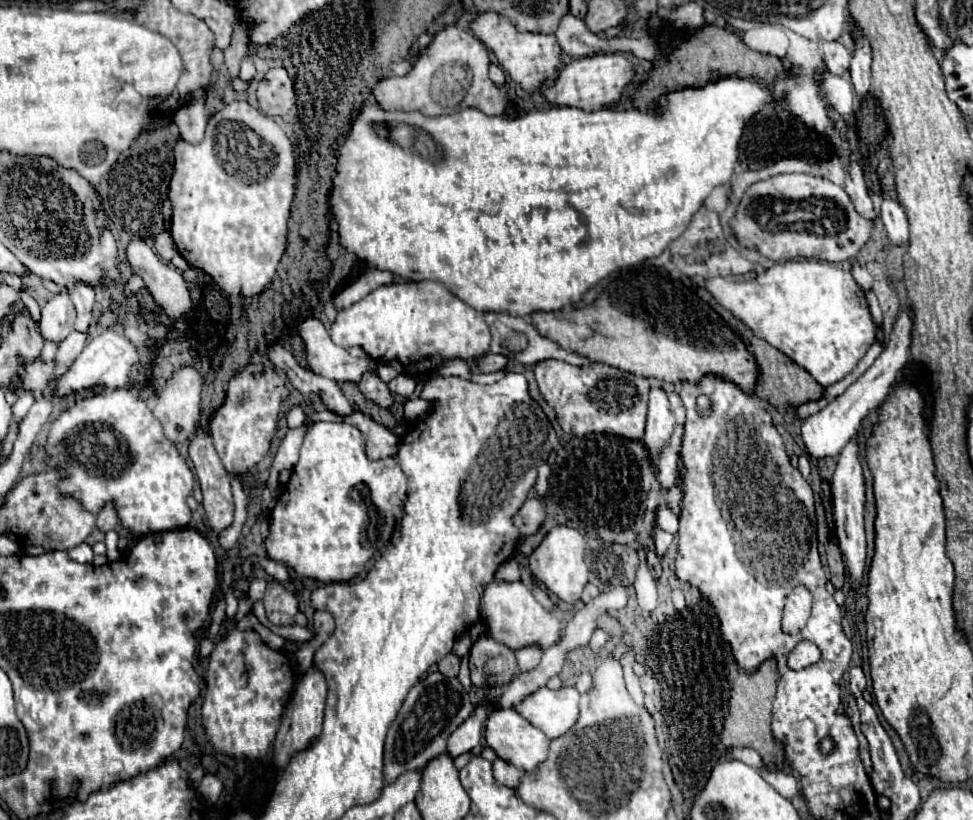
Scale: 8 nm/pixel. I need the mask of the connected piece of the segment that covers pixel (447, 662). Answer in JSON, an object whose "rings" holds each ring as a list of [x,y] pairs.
{"rings":[[[453,653],[445,655],[445,659],[439,661],[439,671],[447,677],[455,677],[459,673],[459,659]]]}

